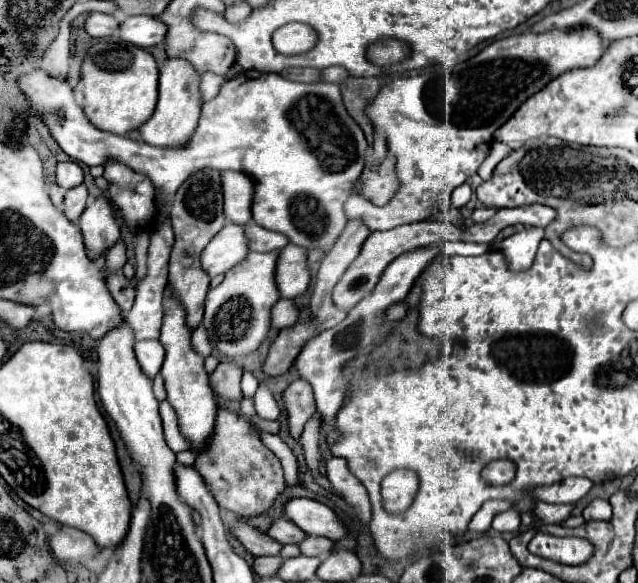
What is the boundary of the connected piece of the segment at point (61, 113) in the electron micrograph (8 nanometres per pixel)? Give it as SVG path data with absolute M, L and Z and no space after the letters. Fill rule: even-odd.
M34 71L34 73L24 75L20 79L20 89L32 101L32 107L38 111L38 115L46 121L52 137L70 157L90 167L106 165L108 161L124 163L132 171L142 173L152 181L154 191L156 191L156 201L162 207L170 205L170 199L176 193L176 187L180 187L184 179L187 179L191 173L203 170L204 167L212 167L218 171L232 169L232 171L250 175L250 179L256 185L256 193L252 201L254 223L258 223L264 229L278 231L286 235L292 243L302 245L306 249L314 249L314 247L330 249L334 245L336 237L342 233L346 225L342 205L350 197L350 189L354 181L364 171L366 139L364 139L362 129L354 123L354 119L348 115L344 107L338 83L326 83L326 81L298 83L298 81L288 81L278 73L246 71L226 81L218 97L202 107L200 125L194 137L190 139L190 143L182 149L152 147L142 141L132 141L128 137L118 137L118 135L96 129L86 119L82 107L76 103L68 81L54 79L46 75L44 71Z

